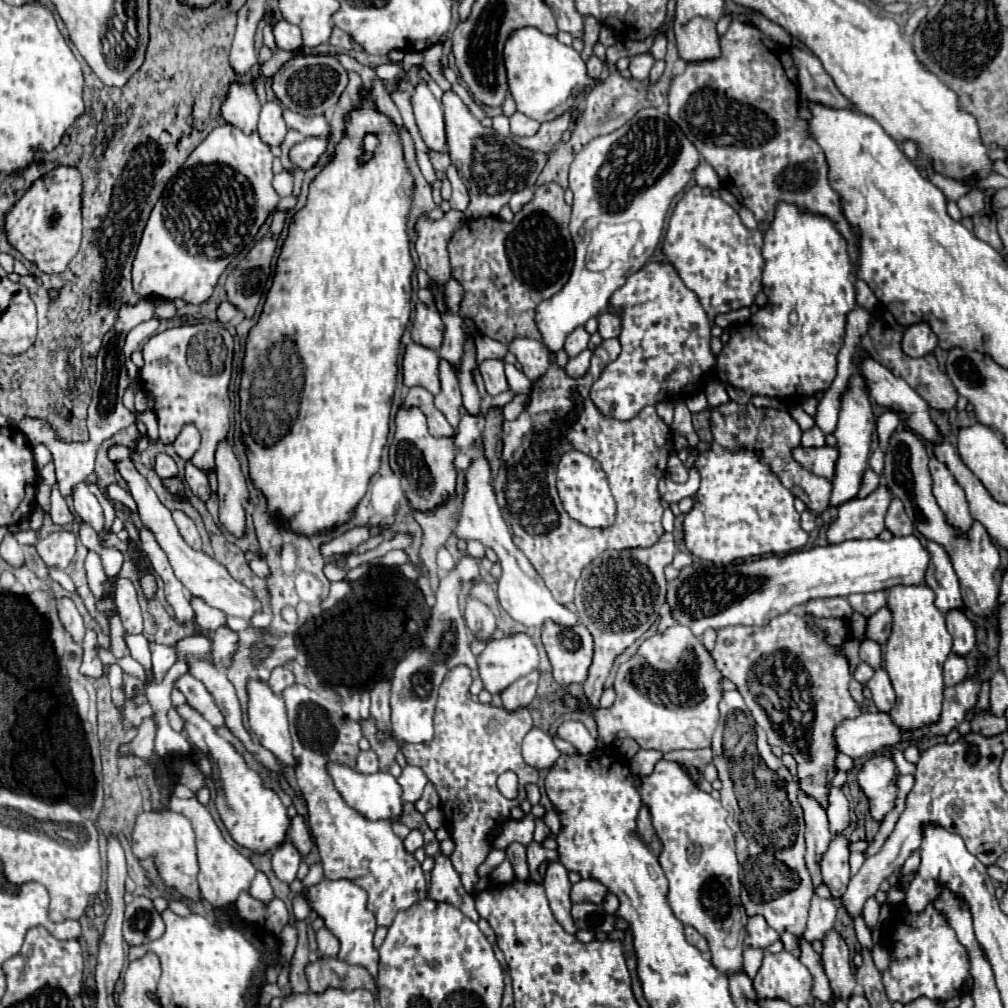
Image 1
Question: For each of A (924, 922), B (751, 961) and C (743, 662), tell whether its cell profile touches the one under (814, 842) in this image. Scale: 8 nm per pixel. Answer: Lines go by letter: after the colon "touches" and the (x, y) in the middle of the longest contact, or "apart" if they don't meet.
A: apart
B: apart
C: touches (813, 797)

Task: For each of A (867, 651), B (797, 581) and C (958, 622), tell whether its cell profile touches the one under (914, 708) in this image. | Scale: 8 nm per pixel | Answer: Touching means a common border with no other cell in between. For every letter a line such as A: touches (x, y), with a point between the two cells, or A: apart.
A: touches (882, 655)
B: touches (905, 584)
C: touches (948, 631)

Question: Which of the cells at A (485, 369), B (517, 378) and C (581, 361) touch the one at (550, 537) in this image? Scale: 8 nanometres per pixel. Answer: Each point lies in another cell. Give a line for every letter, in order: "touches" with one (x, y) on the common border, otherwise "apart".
A: apart
B: touches (531, 386)
C: touches (575, 377)

